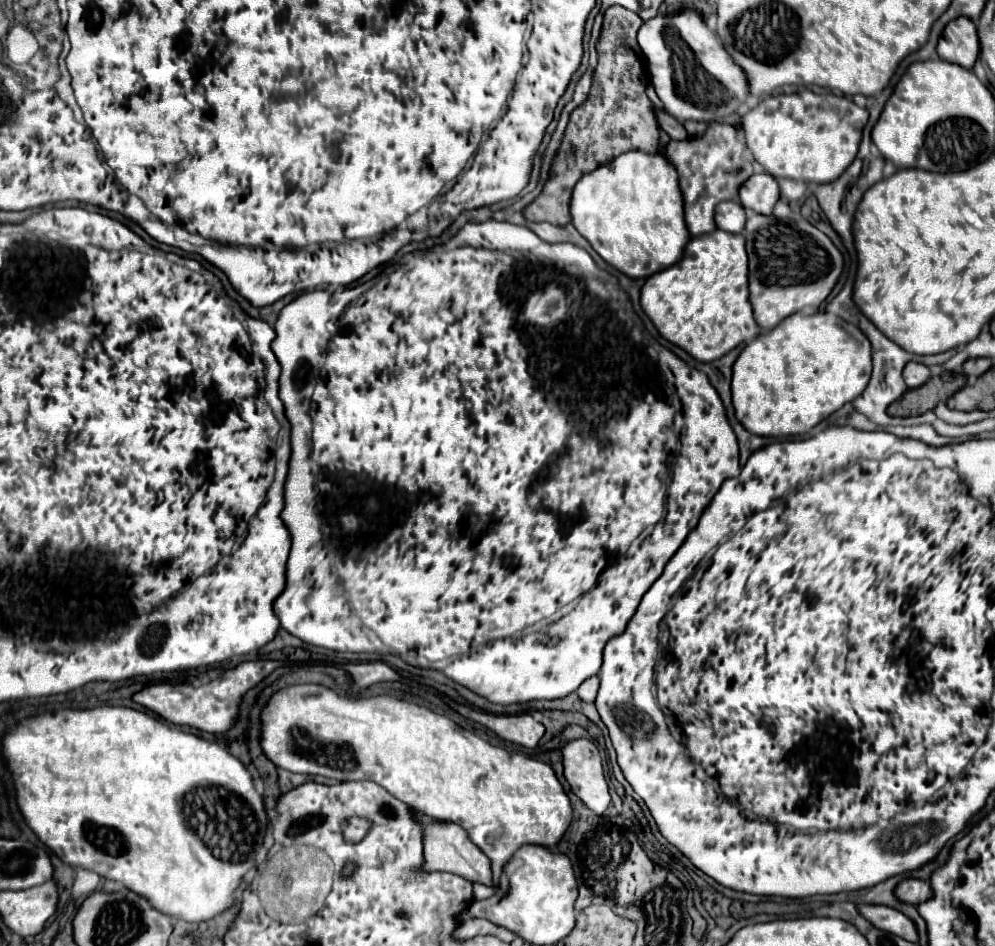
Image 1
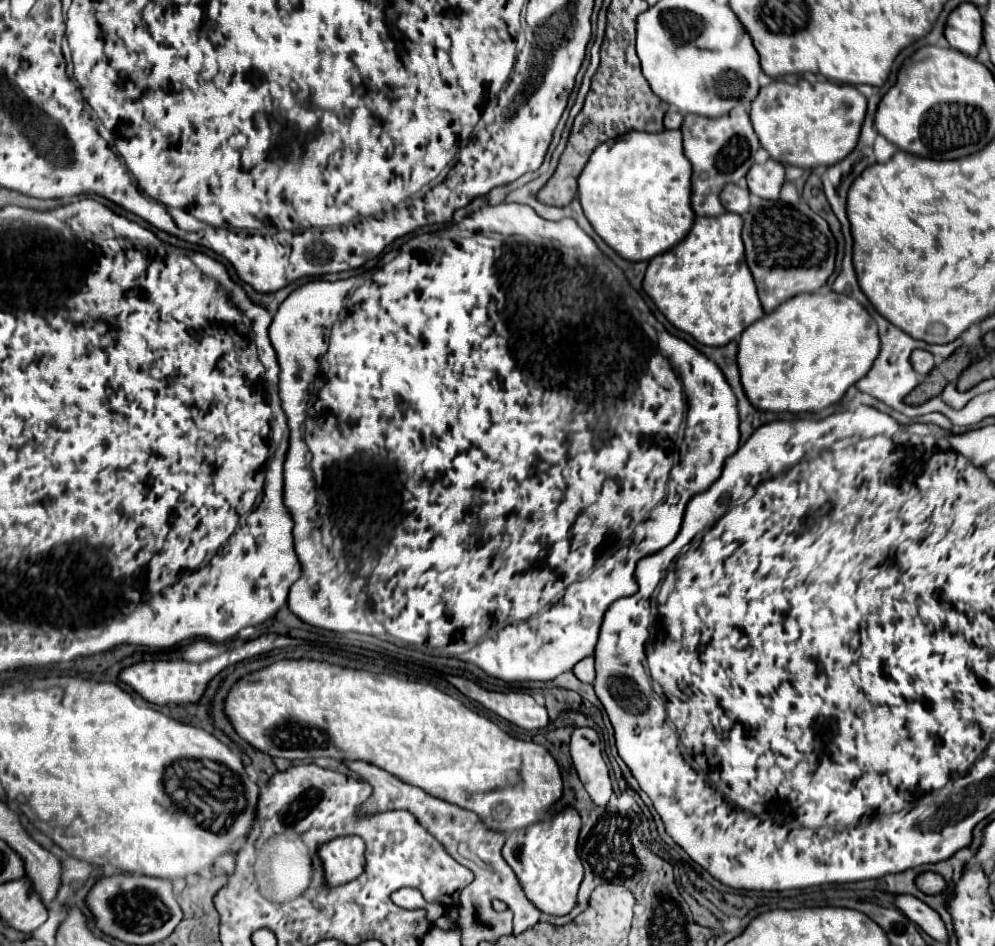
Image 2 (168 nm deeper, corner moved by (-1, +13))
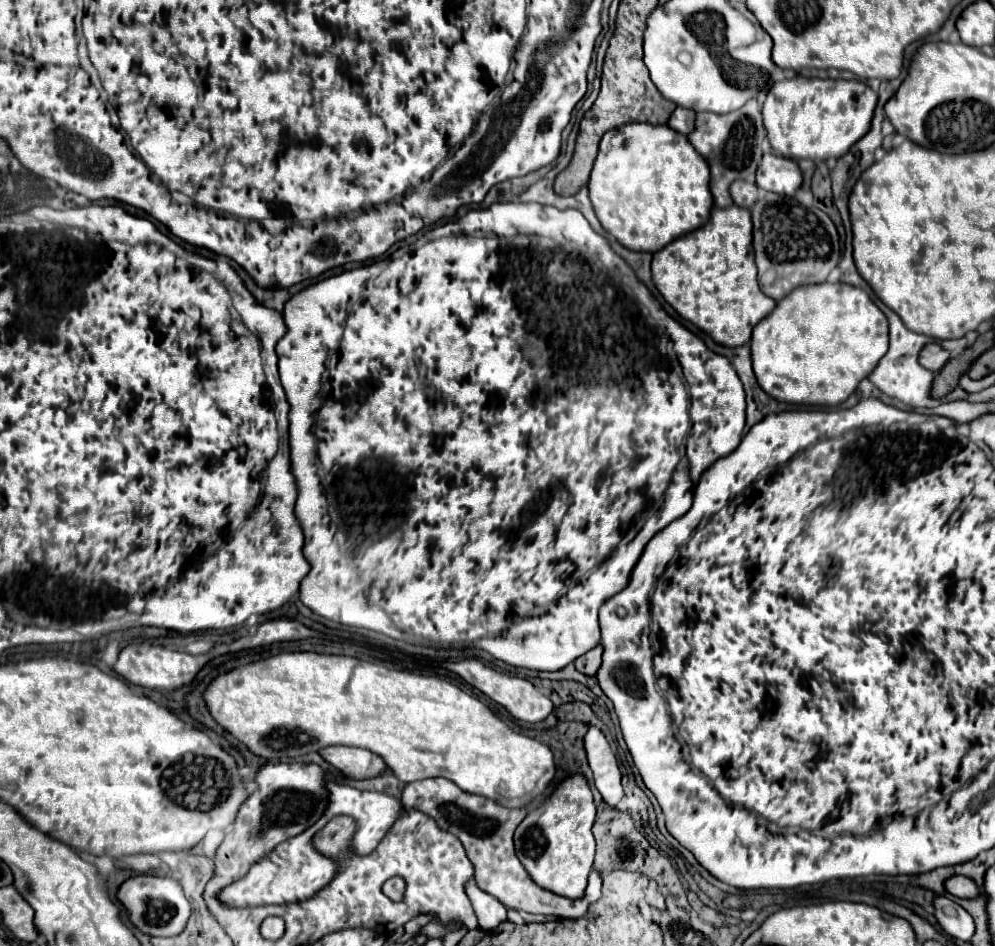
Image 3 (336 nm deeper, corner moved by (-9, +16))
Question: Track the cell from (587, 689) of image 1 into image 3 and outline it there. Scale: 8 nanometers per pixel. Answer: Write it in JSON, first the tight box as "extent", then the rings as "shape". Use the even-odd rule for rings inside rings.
{"extent":[573,644,603,676],"shape":[[[597,644],[597,646],[591,648],[587,654],[579,656],[573,664],[575,664],[575,668],[577,668],[579,672],[583,672],[583,674],[587,674],[587,676],[595,676],[597,670],[599,670],[599,666],[601,666],[601,656],[603,656],[603,646]]]}

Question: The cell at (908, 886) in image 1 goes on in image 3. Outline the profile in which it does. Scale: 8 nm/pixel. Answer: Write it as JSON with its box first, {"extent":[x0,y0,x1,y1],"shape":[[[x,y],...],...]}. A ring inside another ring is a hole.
{"extent":[945,876,979,898],"shape":[[[953,876],[951,880],[947,880],[945,888],[957,898],[977,898],[979,896],[977,884],[967,876]]]}

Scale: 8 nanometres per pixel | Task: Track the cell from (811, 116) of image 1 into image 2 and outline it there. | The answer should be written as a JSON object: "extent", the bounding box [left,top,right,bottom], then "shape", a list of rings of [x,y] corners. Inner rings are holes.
{"extent":[751,79,867,169],"shape":[[[799,79],[795,85],[773,81],[763,87],[751,103],[751,123],[771,159],[783,165],[813,169],[819,165],[835,165],[845,159],[861,133],[867,111],[867,99],[851,85],[835,85],[829,81],[809,83]]]}

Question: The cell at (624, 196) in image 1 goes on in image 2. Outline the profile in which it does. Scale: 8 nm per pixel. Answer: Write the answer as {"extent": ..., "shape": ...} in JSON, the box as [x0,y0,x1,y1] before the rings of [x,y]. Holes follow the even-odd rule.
{"extent":[577,129,695,261],"shape":[[[681,129],[661,133],[631,131],[617,139],[605,141],[593,151],[591,159],[581,171],[577,193],[585,217],[593,225],[595,233],[623,259],[649,261],[659,253],[667,253],[685,239],[695,219],[691,209],[691,163],[683,153]]]}

